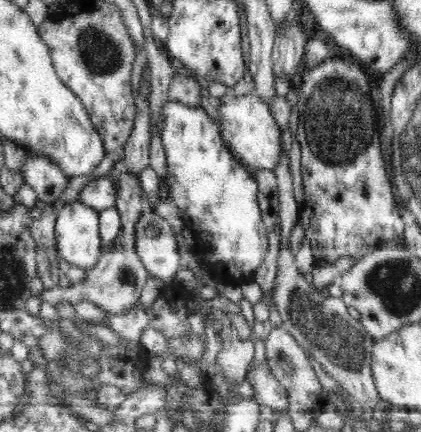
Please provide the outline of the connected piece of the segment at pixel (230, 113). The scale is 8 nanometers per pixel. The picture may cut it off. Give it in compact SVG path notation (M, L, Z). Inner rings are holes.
M229 89L222 97L222 107L216 118L220 136L227 141L230 151L253 168L273 170L281 159L282 138L268 104L256 93L235 96Z

